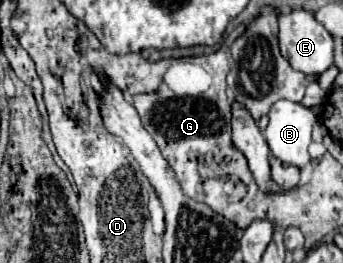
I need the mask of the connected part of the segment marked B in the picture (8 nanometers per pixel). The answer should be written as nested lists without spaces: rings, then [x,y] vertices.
[[[278,100],[272,106],[268,118],[270,122],[264,136],[272,156],[278,158],[284,166],[304,168],[310,162],[308,146],[316,116],[302,104]]]

